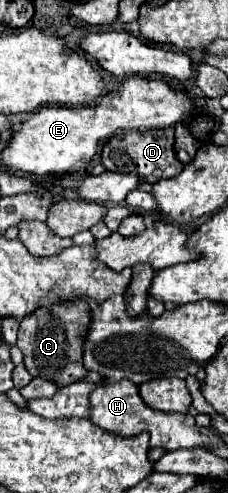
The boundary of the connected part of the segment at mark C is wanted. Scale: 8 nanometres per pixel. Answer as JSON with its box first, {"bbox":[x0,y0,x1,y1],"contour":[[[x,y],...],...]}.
{"bbox":[18,300,92,386],"contour":[[[62,300],[48,306],[38,306],[34,312],[26,314],[18,330],[18,348],[24,354],[24,366],[34,378],[46,378],[56,386],[68,386],[82,380],[88,370],[82,362],[84,338],[92,320],[90,304],[80,300]]]}

